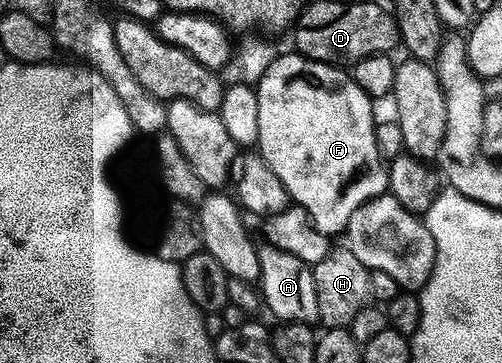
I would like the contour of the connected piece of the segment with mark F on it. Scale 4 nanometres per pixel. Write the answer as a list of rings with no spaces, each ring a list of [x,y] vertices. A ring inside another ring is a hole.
[[[279,54],[255,88],[257,151],[269,170],[281,178],[281,186],[285,186],[292,201],[307,211],[313,226],[328,238],[335,238],[338,232],[339,235],[346,233],[353,210],[388,191],[388,165],[379,157],[379,144],[375,141],[375,116],[371,113],[373,100],[361,86],[357,86],[350,71],[320,60],[310,60],[308,56],[290,55]]]

